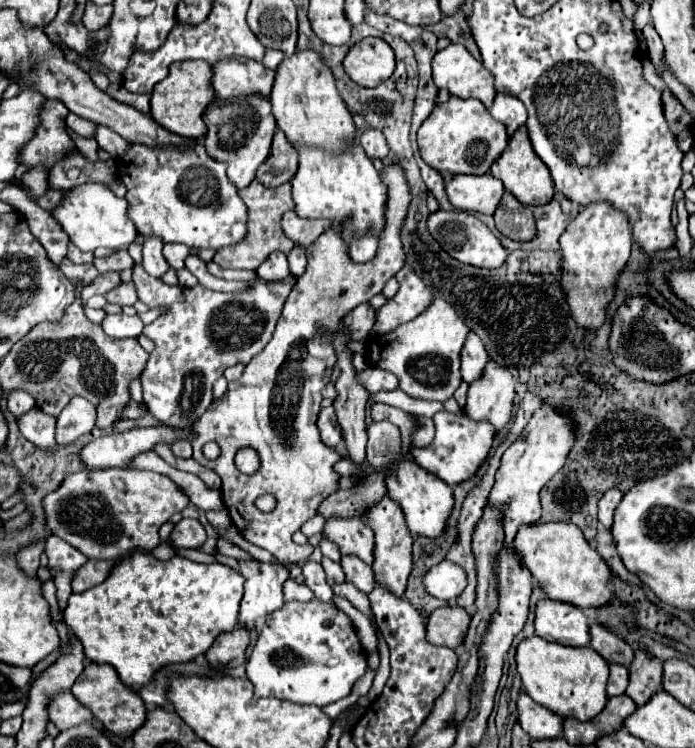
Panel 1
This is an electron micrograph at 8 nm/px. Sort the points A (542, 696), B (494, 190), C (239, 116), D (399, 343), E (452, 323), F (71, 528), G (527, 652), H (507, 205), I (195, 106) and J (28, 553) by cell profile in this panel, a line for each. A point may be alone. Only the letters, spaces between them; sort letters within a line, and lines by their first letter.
A G
B
C
D E
F
H
I
J

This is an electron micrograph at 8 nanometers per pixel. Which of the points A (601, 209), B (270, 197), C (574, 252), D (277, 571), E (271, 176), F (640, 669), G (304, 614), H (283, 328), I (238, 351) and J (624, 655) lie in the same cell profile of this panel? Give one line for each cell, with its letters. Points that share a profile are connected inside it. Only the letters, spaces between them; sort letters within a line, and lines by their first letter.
A C
B
D
E
F
G
H
I
J

